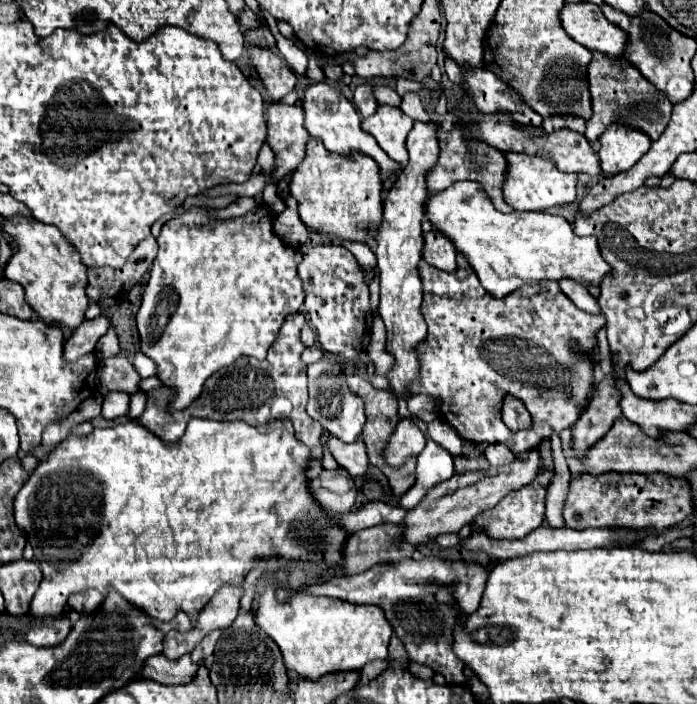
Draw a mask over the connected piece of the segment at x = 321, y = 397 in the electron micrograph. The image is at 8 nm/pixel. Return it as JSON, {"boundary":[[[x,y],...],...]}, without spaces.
{"boundary":[[[320,359],[318,363],[312,363],[308,367],[308,389],[310,389],[310,401],[308,401],[308,415],[316,421],[320,421],[326,431],[330,431],[334,437],[338,437],[344,443],[354,443],[362,435],[362,427],[366,423],[364,417],[364,403],[360,397],[350,393],[344,381],[342,365],[330,363],[326,359]]]}

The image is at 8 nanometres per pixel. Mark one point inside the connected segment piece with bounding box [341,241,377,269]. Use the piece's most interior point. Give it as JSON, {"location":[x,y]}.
{"location":[363,253]}

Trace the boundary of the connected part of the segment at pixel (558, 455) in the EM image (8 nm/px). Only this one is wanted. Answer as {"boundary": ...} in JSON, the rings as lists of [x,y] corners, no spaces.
{"boundary":[[[558,433],[550,435],[552,441],[552,461],[554,461],[554,477],[548,485],[548,497],[546,497],[546,523],[550,527],[564,527],[562,519],[562,505],[568,493],[568,483],[570,483],[570,473],[568,473],[568,463],[564,461],[564,451],[562,451],[562,441]]]}

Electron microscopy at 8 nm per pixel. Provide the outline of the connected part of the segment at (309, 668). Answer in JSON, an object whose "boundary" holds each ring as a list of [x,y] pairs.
{"boundary":[[[268,585],[266,591],[256,595],[256,623],[276,641],[286,667],[296,675],[316,681],[326,673],[360,671],[368,661],[388,657],[392,625],[384,617],[384,609],[304,593],[296,593],[286,603],[278,603],[274,595],[276,587]]]}

